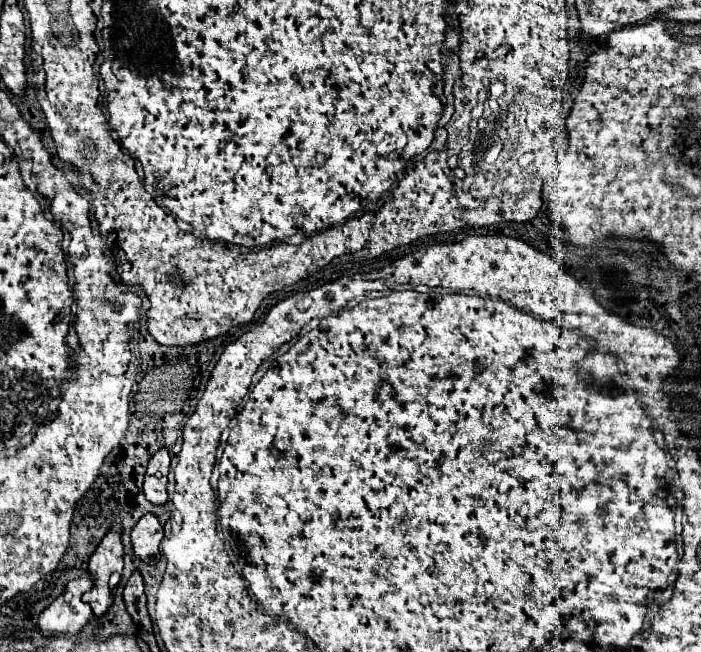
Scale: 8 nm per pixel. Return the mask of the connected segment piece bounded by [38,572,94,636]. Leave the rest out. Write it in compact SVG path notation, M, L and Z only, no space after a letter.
M84 572L76 580L68 582L66 590L56 598L38 620L44 636L50 634L76 634L92 616L92 608L82 600L82 594L94 586L92 574Z

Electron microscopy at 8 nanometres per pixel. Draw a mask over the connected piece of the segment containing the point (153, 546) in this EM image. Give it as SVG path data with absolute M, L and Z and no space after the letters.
M144 514L138 524L132 528L132 546L134 554L142 560L156 564L160 560L160 542L164 538L162 524L156 514Z

